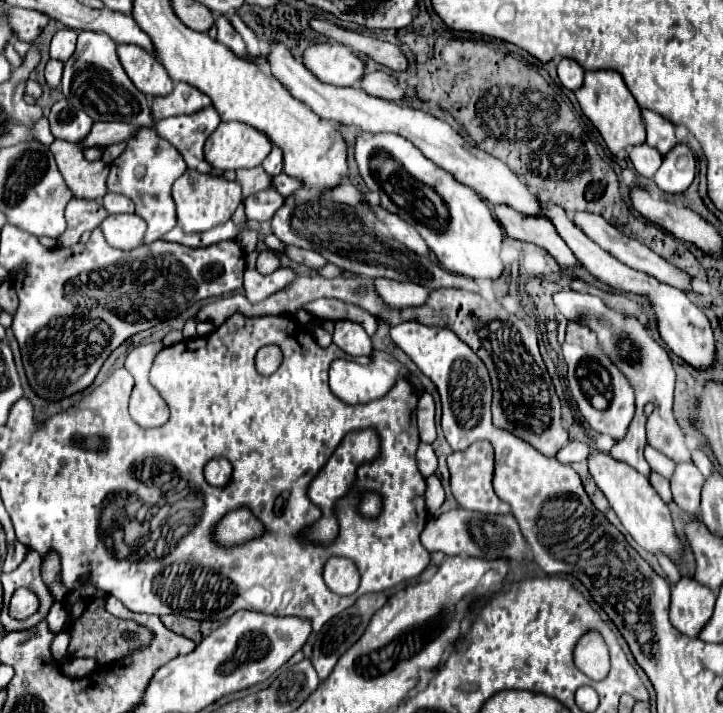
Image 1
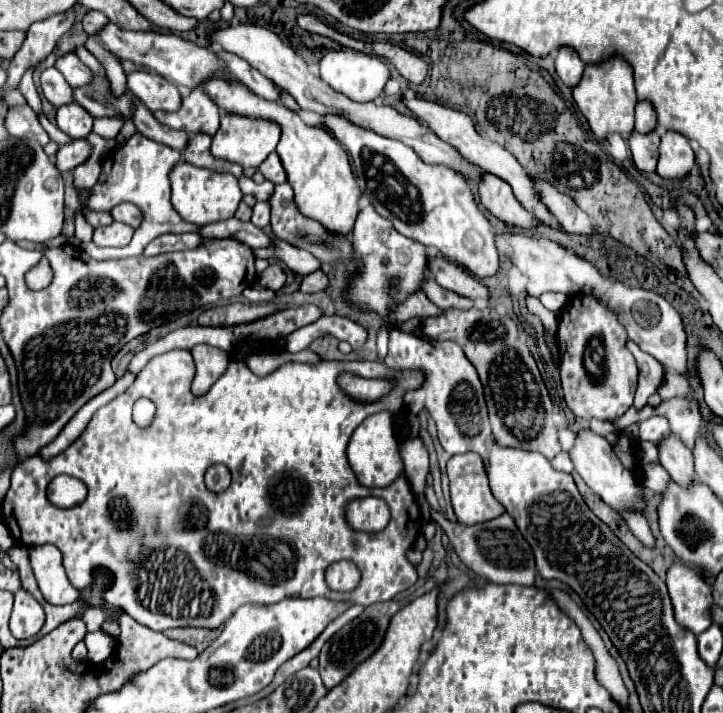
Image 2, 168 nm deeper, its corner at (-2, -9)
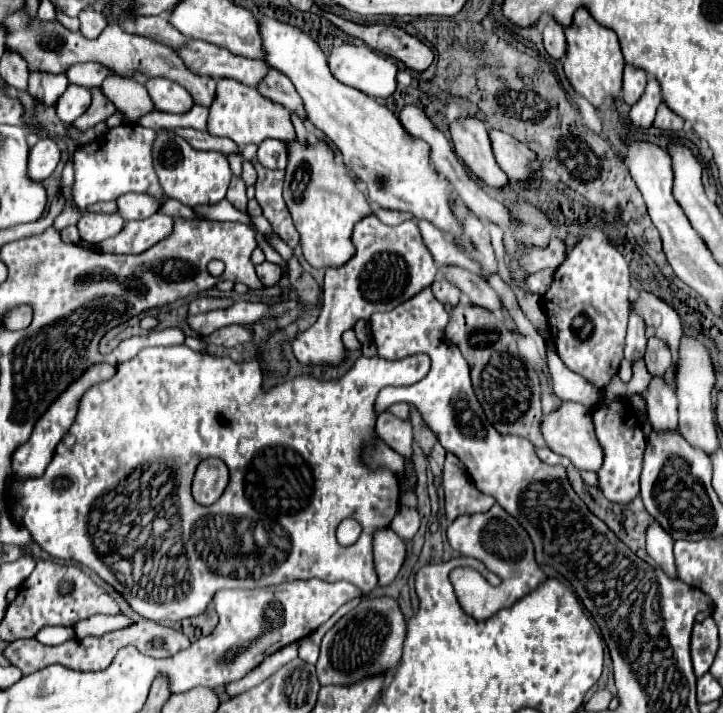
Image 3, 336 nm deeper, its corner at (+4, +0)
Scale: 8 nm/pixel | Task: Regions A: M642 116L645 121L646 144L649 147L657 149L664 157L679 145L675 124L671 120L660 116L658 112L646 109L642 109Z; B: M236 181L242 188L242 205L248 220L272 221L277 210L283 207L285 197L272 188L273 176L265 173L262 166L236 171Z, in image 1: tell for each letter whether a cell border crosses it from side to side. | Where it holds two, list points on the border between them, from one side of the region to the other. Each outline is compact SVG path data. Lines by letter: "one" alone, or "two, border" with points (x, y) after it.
A: one
B: two, border (271, 188), (261, 189), (244, 198)

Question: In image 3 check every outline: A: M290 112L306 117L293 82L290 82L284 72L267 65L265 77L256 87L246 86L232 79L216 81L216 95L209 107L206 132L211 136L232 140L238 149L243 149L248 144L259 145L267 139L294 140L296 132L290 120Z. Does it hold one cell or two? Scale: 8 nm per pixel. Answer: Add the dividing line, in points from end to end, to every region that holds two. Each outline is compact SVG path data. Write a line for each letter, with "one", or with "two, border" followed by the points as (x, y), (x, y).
A: two, border (256, 87), (263, 95), (291, 111)

